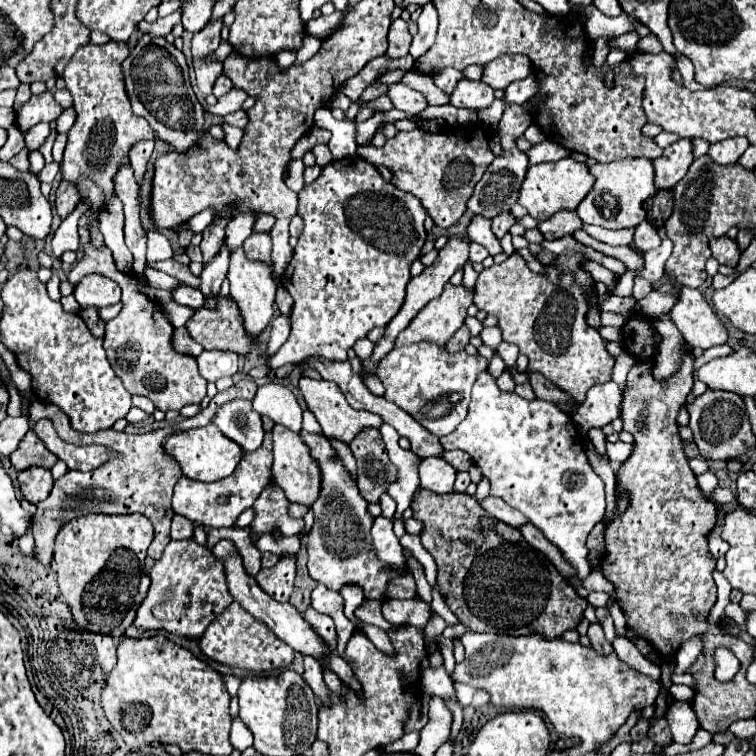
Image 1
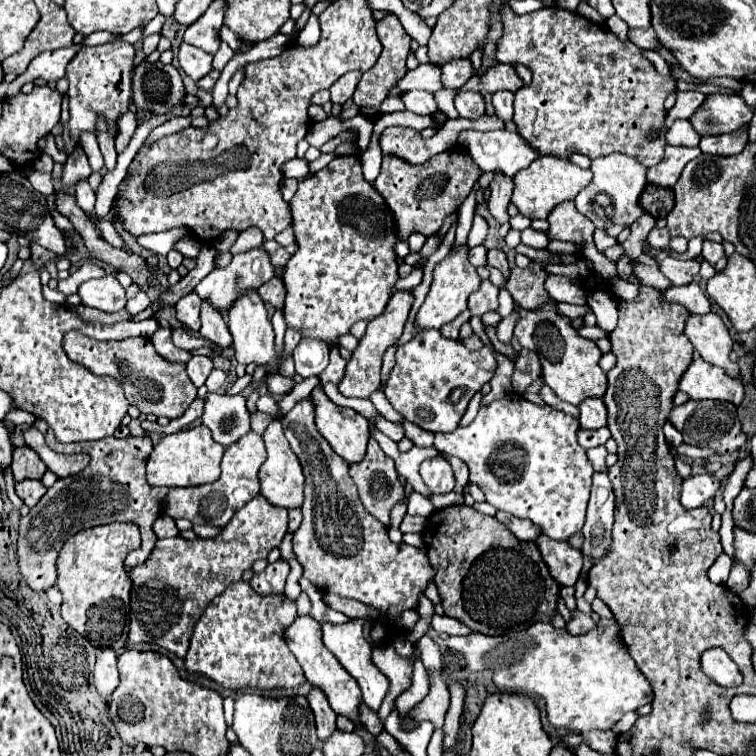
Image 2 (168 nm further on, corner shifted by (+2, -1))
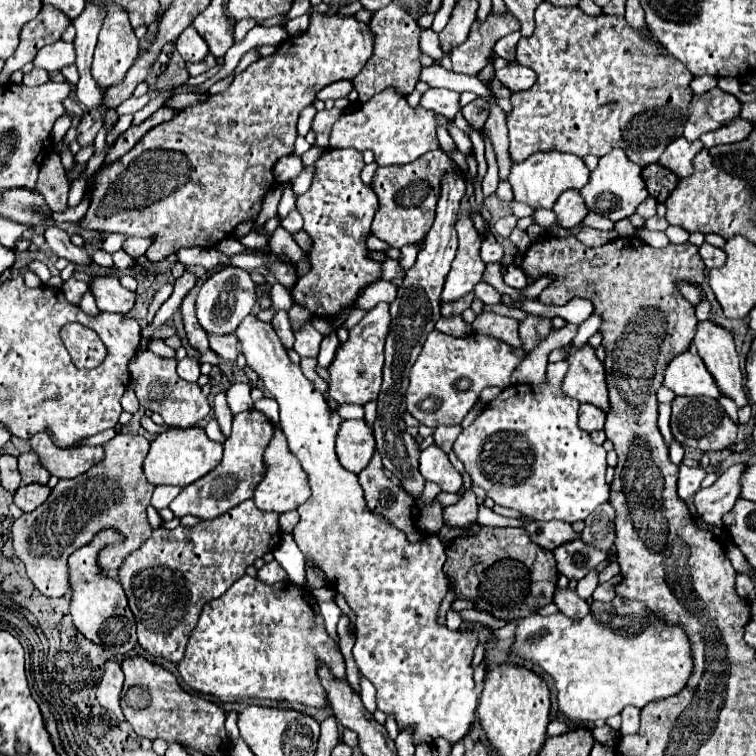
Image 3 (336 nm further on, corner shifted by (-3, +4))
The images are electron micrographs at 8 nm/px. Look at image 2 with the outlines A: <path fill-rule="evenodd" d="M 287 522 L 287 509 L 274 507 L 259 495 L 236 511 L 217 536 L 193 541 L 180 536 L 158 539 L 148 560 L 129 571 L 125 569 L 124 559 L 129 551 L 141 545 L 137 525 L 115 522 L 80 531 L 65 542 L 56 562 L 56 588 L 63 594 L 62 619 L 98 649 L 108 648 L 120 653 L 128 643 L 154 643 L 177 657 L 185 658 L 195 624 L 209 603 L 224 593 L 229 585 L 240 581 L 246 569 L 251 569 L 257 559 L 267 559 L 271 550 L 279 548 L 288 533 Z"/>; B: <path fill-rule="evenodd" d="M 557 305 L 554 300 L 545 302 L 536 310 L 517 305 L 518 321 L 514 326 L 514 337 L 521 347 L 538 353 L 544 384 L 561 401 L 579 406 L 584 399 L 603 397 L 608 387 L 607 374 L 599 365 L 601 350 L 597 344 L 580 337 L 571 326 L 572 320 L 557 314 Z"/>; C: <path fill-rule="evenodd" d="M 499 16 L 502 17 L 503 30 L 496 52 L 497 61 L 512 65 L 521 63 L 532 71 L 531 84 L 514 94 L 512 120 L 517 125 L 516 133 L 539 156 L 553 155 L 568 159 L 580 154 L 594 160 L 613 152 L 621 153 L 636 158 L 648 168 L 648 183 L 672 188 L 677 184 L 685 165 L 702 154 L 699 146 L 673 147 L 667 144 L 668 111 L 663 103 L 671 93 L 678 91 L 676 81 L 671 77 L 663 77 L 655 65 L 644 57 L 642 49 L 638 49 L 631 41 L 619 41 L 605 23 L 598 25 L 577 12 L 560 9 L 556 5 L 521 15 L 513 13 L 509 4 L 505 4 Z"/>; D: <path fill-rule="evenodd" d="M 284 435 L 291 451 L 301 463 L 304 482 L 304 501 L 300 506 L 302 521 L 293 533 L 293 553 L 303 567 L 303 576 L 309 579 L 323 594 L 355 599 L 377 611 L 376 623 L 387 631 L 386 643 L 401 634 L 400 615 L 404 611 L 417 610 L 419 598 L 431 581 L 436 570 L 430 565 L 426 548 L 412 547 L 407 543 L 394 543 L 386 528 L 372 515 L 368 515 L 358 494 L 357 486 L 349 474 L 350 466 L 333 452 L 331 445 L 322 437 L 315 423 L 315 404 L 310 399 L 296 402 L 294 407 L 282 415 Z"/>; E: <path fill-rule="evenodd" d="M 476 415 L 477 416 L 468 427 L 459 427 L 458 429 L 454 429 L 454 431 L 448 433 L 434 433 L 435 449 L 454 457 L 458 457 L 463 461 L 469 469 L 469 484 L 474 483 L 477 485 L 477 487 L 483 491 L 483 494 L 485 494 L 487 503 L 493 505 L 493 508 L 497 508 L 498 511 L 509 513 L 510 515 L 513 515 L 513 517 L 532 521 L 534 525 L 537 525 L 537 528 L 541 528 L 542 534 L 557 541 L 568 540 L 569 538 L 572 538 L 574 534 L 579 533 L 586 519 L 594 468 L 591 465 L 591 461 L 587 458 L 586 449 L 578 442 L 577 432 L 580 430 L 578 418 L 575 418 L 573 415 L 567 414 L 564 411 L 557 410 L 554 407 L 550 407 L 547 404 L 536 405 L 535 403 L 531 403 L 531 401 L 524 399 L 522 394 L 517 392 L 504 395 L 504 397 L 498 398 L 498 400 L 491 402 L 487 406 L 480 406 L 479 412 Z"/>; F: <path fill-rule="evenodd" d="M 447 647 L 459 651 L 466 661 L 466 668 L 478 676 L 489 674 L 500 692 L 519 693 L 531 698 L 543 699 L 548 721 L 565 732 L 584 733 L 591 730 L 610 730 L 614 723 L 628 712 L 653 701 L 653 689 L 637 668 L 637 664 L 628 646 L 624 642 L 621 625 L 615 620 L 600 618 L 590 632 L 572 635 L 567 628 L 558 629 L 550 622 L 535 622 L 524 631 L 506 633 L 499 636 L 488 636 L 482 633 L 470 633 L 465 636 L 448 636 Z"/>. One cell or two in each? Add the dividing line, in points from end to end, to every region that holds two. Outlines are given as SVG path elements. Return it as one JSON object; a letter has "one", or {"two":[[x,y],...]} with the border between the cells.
{"A":{"two":[[128,571],[131,585],[128,610],[129,628],[127,632],[127,640],[129,642]]},"B":"one","C":{"two":[[667,144],[664,147],[660,160],[648,168]]},"D":"one","E":"one","F":"one"}

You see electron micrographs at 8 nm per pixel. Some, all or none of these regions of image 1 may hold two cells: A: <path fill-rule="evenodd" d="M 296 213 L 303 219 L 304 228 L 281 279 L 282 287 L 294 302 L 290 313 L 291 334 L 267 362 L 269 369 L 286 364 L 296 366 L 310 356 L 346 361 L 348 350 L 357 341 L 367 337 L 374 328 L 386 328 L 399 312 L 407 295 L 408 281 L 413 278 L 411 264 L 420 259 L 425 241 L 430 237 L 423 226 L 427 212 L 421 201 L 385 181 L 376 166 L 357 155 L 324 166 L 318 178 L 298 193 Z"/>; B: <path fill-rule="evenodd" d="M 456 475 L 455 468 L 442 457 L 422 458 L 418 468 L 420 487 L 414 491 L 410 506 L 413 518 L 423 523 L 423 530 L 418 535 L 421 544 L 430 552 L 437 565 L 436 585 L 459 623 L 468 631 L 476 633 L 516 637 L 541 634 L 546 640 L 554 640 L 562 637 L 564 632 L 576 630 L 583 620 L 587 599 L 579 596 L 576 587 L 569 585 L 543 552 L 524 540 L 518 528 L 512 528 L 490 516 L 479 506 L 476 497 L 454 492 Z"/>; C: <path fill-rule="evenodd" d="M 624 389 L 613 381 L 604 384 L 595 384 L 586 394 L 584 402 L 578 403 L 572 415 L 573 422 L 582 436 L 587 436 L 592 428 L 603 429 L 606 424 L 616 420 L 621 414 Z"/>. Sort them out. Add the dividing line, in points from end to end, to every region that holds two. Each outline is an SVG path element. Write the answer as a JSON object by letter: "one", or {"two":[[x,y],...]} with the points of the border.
{"A":"one","B":{"two":[[420,487],[425,487],[435,493],[453,492]]},"C":"one"}

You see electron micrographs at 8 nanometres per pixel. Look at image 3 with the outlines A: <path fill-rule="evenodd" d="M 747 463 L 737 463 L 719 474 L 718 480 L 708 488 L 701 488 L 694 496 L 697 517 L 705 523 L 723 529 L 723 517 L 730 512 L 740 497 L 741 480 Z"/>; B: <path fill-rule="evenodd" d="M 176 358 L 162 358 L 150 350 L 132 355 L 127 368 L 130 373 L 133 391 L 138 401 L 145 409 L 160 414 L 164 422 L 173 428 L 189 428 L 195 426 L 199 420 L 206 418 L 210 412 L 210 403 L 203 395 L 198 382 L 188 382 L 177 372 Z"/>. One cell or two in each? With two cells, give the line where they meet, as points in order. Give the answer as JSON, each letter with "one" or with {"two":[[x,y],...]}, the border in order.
{"A":"one","B":"one"}

